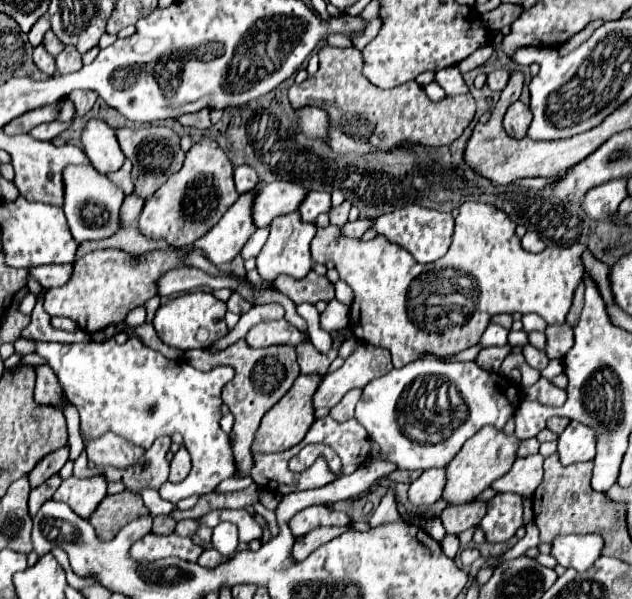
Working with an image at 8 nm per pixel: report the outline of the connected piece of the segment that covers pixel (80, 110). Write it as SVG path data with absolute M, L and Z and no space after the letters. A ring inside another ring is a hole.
M73 91L69 101L75 105L75 113L77 113L75 117L83 117L95 105L97 93L93 93L93 91Z

